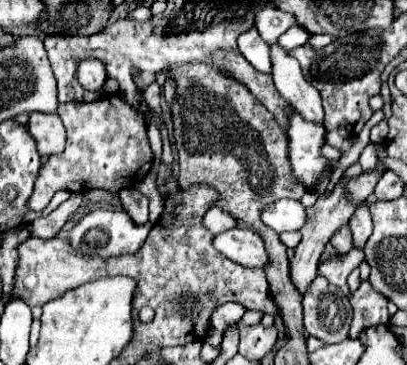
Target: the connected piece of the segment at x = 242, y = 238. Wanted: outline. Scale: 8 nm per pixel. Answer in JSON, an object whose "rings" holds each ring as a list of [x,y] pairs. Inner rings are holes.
{"rings":[[[234,228],[214,238],[216,250],[222,252],[232,262],[246,266],[246,268],[266,268],[268,252],[264,240],[248,230],[248,228]]]}

